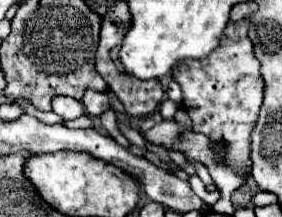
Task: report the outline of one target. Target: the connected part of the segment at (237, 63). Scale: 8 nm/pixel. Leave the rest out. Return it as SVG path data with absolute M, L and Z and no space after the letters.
M247 20L229 22L221 36L221 46L217 46L209 58L193 58L173 68L173 78L183 90L183 108L193 122L193 132L203 132L215 140L227 142L225 160L241 174L251 170L251 130L263 104L263 78L253 54L253 44L247 36L247 24Z

